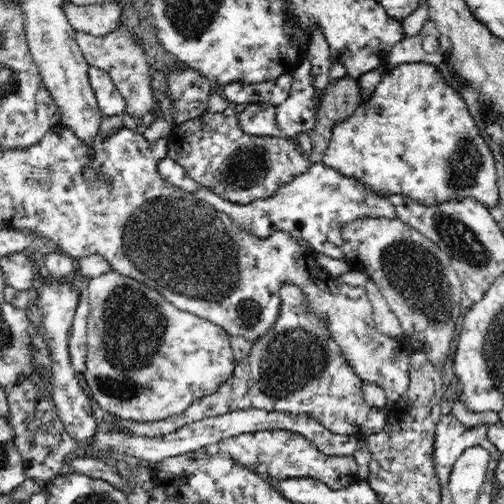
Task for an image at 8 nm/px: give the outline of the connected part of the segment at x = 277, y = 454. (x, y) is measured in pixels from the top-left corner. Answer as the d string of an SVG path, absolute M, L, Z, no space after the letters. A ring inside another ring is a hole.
M265 430L244 432L222 439L215 449L221 449L230 457L252 469L255 473L270 476L276 481L287 478L315 478L326 484L331 490L341 490L360 482L358 463L353 456L330 456L317 449L301 434L288 430Z

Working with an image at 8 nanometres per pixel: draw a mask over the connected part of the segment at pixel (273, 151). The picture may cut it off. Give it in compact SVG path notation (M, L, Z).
M229 106L225 111L206 111L196 119L186 120L185 123L173 126L168 135L169 157L183 166L192 180L210 189L214 194L234 204L250 204L256 199L274 196L278 188L294 180L295 176L308 170L311 165L306 153L299 147L295 137L279 138L273 136L250 136L239 125L239 108Z

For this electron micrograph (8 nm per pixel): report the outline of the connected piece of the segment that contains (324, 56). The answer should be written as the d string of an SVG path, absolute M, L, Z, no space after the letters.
M320 29L311 32L306 58L311 62L313 87L317 92L324 92L329 84L329 70L333 65L330 58L329 46Z

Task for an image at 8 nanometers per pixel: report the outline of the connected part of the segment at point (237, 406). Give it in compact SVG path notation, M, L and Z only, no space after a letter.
M286 282L279 289L279 296L276 324L264 336L253 341L248 357L237 362L234 375L216 393L194 400L184 413L168 419L150 423L120 420L119 426L116 422L117 429L133 435L157 437L206 418L238 410L259 409L310 416L334 434L354 435L358 439L384 430L390 406L378 408L364 401L364 382L344 359L342 349L330 336L325 322L309 310L303 290Z

